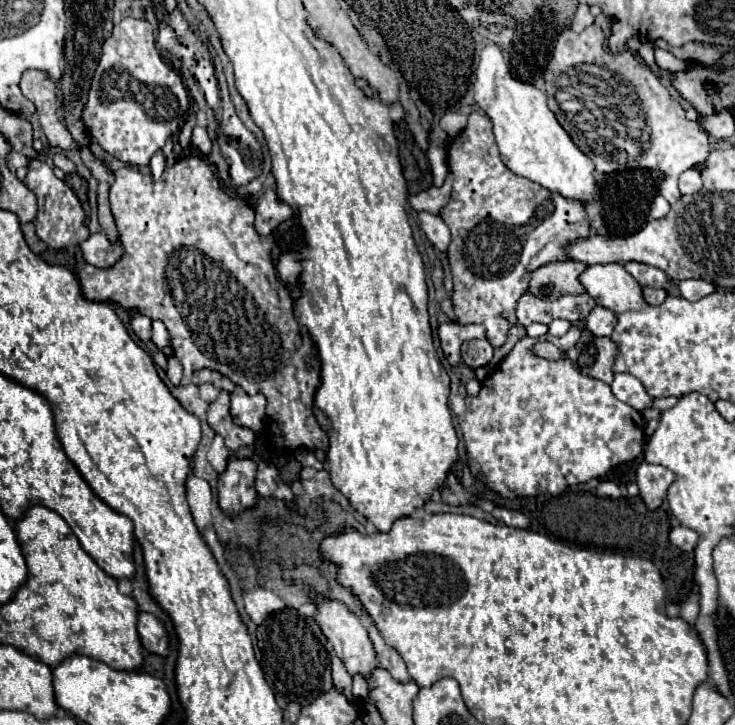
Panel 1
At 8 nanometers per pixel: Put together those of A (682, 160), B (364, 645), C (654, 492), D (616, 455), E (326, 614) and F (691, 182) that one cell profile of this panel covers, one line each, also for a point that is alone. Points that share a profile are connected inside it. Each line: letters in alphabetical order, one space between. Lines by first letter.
A
B E
C
D
F

